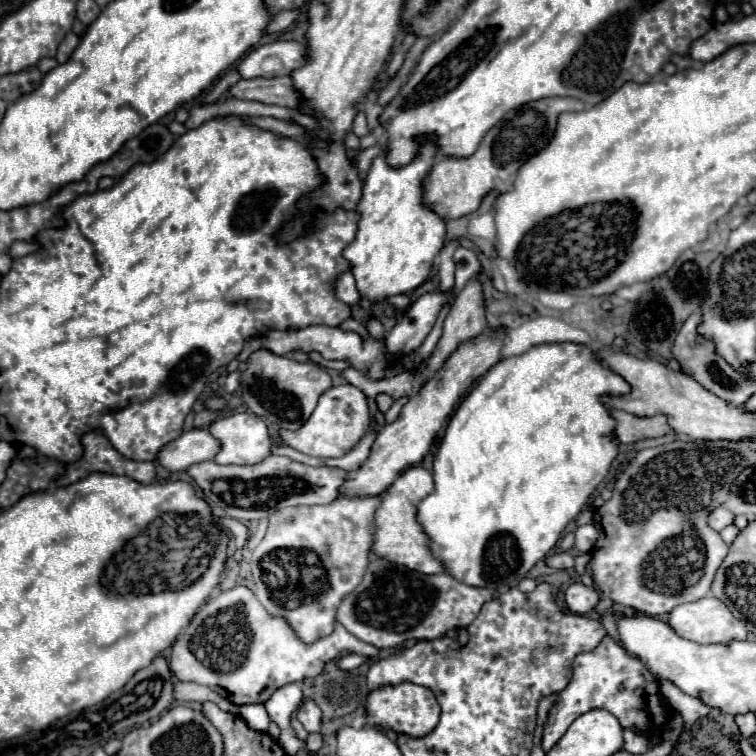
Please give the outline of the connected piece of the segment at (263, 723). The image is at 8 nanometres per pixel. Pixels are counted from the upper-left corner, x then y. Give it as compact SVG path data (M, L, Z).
M248 704L248 706L240 706L240 716L244 718L244 722L256 730L256 732L268 732L268 724L270 724L270 718L268 718L268 712L262 704Z

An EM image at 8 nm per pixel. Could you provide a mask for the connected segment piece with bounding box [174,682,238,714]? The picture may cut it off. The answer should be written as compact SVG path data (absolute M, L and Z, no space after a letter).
M176 682L174 684L176 690L174 690L174 698L180 700L180 702L214 702L218 704L224 712L230 712L230 714L236 714L238 706L232 704L230 700L222 698L220 694L216 694L214 690L210 690L208 686L202 686L202 684L196 684L196 682Z

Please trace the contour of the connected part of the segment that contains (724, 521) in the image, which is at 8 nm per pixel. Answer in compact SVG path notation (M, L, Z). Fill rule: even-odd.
M718 506L712 514L710 514L710 518L708 518L708 524L710 524L710 528L714 528L716 532L720 532L722 528L726 528L728 524L732 524L734 522L734 514L728 510L728 508L724 508L724 506Z

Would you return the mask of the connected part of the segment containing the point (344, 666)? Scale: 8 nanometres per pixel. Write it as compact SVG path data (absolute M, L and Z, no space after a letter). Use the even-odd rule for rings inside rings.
M346 654L344 658L340 658L340 660L336 662L336 666L338 666L340 670L354 670L354 668L358 668L362 662L366 662L366 658L362 658L362 656L358 656L358 654Z

